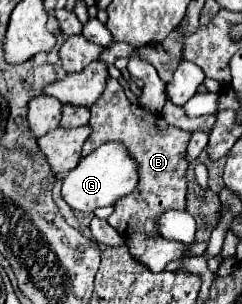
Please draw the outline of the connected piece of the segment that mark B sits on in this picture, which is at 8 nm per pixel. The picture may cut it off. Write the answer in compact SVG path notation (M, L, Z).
M112 77L106 79L106 89L100 99L90 107L90 115L92 117L88 125L92 127L92 133L82 147L82 157L90 155L96 147L108 141L118 141L138 163L138 187L130 195L124 195L114 203L114 213L108 217L108 223L126 235L134 231L156 235L158 213L162 213L164 209L176 209L176 201L186 199L184 177L188 169L186 145L190 133L168 125L160 115L150 113L140 105L132 105L124 95L122 85Z

